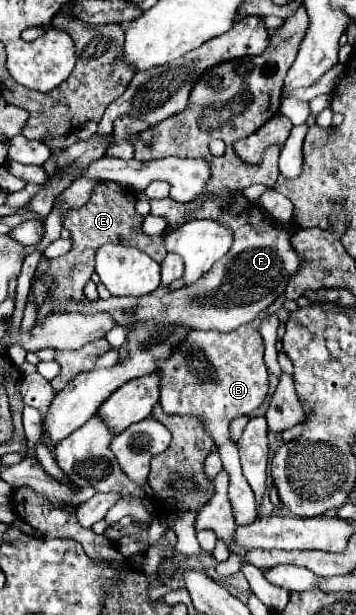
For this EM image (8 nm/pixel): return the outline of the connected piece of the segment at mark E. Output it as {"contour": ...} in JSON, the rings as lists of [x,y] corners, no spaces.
{"contour":[[[100,182],[100,186],[96,186],[96,190],[92,190],[92,198],[80,210],[68,210],[64,214],[62,222],[68,224],[74,246],[66,256],[50,260],[50,270],[46,272],[46,276],[38,278],[36,284],[34,284],[34,302],[40,302],[42,298],[46,298],[48,296],[46,292],[52,292],[52,298],[56,298],[58,302],[82,300],[84,298],[82,288],[94,272],[96,252],[102,244],[108,244],[108,242],[136,246],[142,252],[146,252],[152,260],[162,262],[164,256],[166,256],[164,234],[146,236],[142,232],[144,218],[134,210],[134,202],[136,202],[134,190],[130,190],[130,188],[126,190],[116,182]]]}

